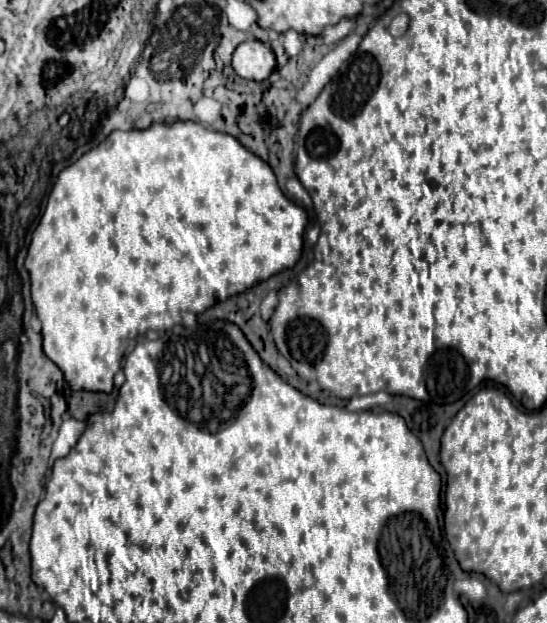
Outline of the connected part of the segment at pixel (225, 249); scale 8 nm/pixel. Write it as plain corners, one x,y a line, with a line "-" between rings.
175,123
175,125
153,125
143,131
113,131
99,147
85,153
79,161
63,169
57,177
57,183
49,195
47,209
33,233
29,253
25,259
25,267
31,275
31,297
35,305
35,313
43,325
43,351
45,355
63,371
65,381
73,391
113,391
113,377
119,371
119,359
123,359
123,351
129,349
139,335
147,331
165,331
173,325
181,325
181,313
191,311
195,315
207,311
217,301
225,301
233,295
239,295
253,285
291,269
299,257
303,247
303,233
307,225
305,211
289,201
271,171
271,167
247,151
235,137
211,131
199,123

